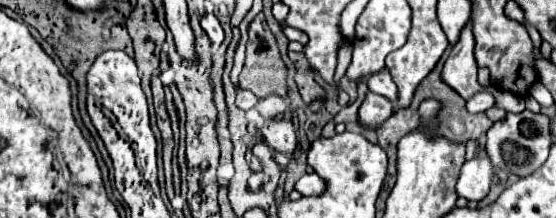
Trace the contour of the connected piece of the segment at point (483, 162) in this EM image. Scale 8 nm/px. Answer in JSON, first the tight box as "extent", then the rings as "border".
{"extent":[457,150,493,202],"border":[[[481,150],[479,156],[463,164],[461,176],[457,180],[457,194],[467,200],[475,200],[475,202],[483,200],[489,192],[491,176],[493,176],[493,166],[487,154],[483,154]]]}

